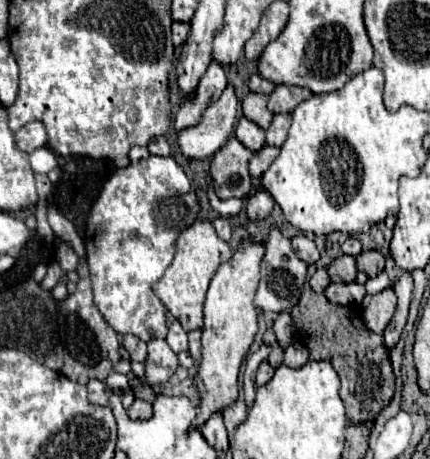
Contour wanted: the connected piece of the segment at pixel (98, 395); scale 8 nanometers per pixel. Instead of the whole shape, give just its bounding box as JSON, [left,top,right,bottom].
[86,379,108,405]

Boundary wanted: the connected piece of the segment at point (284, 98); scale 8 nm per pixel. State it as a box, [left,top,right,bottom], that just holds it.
[268,85,308,113]

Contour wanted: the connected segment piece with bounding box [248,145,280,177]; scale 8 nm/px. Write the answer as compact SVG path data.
M264 145L260 151L256 151L254 155L252 155L252 159L250 159L250 175L252 177L260 177L268 167L270 167L270 163L278 157L278 153L280 153L280 149L278 147L270 147L270 145Z

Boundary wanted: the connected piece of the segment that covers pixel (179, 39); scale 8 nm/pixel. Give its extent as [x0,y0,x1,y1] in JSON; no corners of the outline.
[172,21,188,47]

